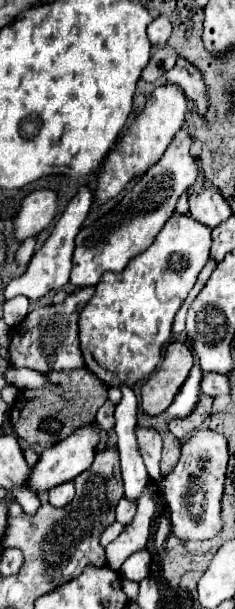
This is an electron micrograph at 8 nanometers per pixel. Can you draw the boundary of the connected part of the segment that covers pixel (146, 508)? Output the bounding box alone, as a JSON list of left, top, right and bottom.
[106,480,158,572]

